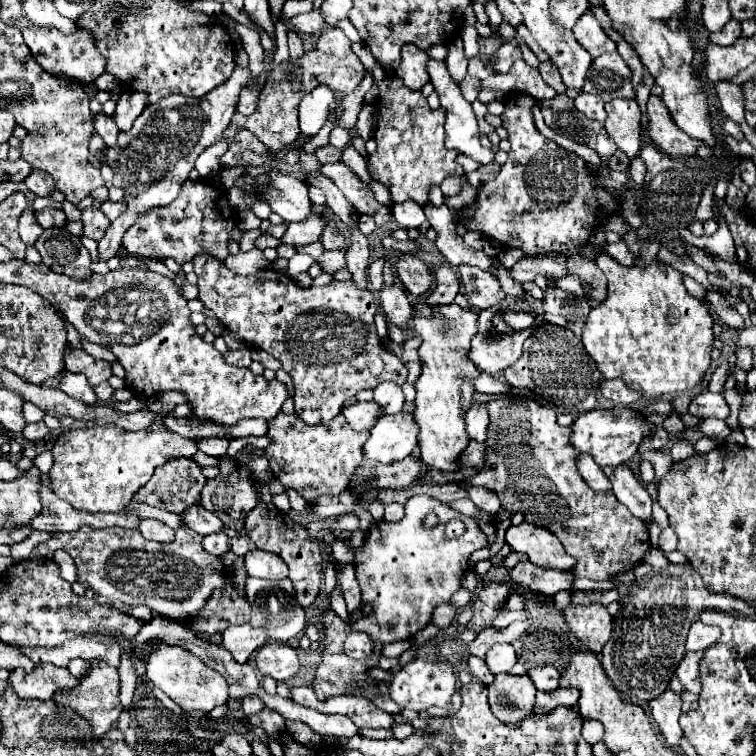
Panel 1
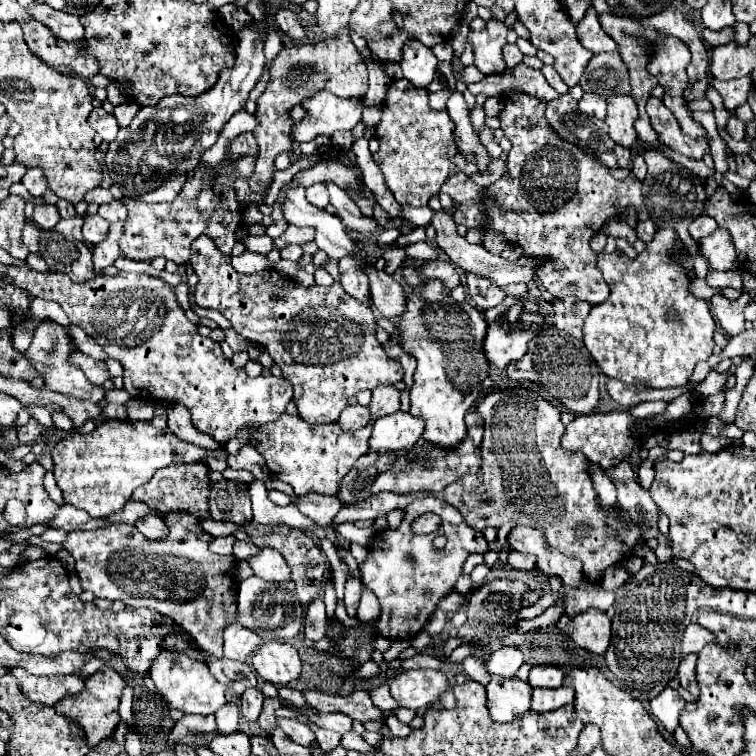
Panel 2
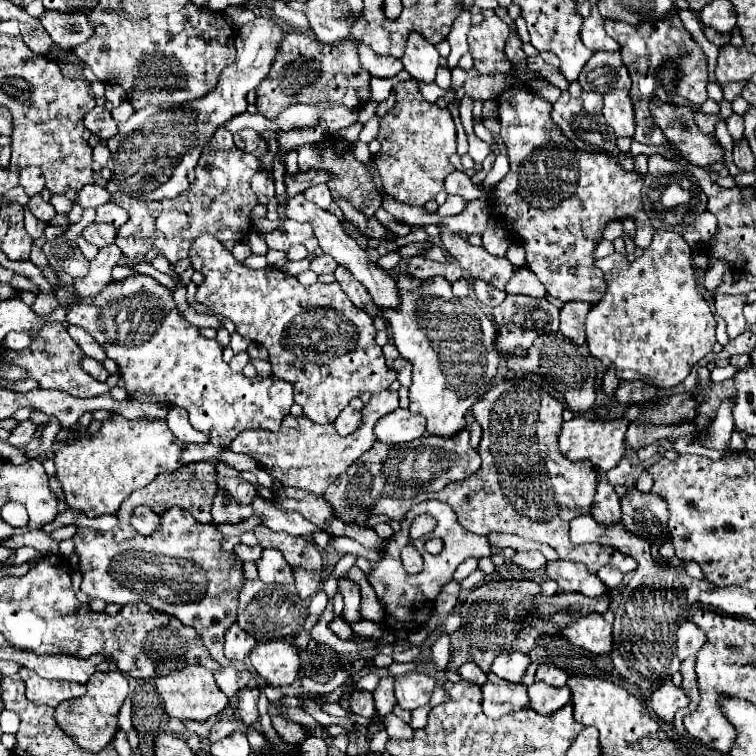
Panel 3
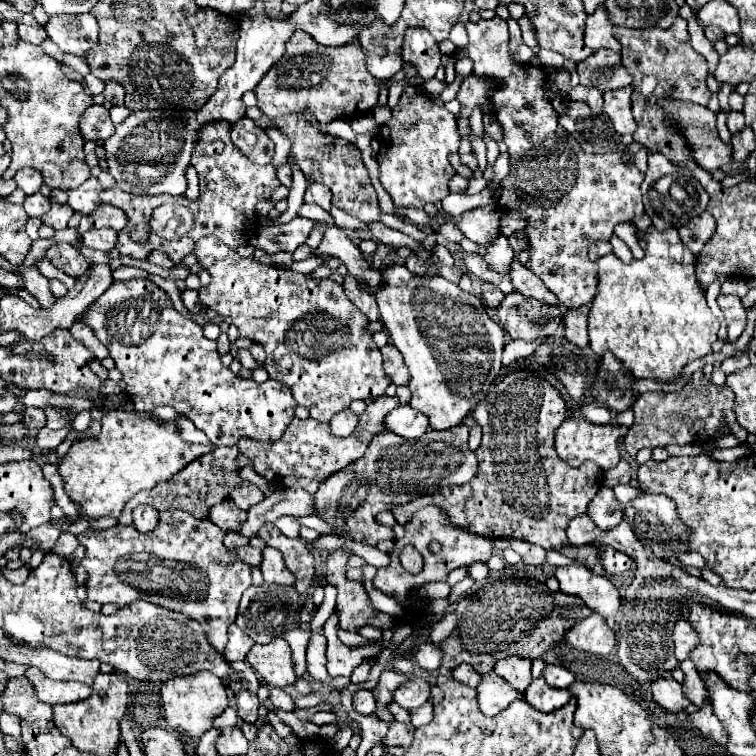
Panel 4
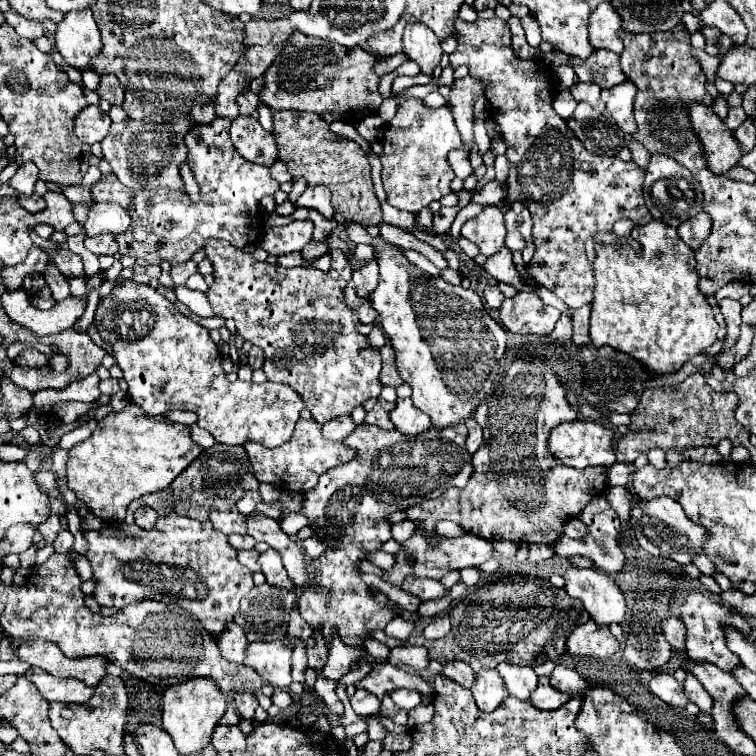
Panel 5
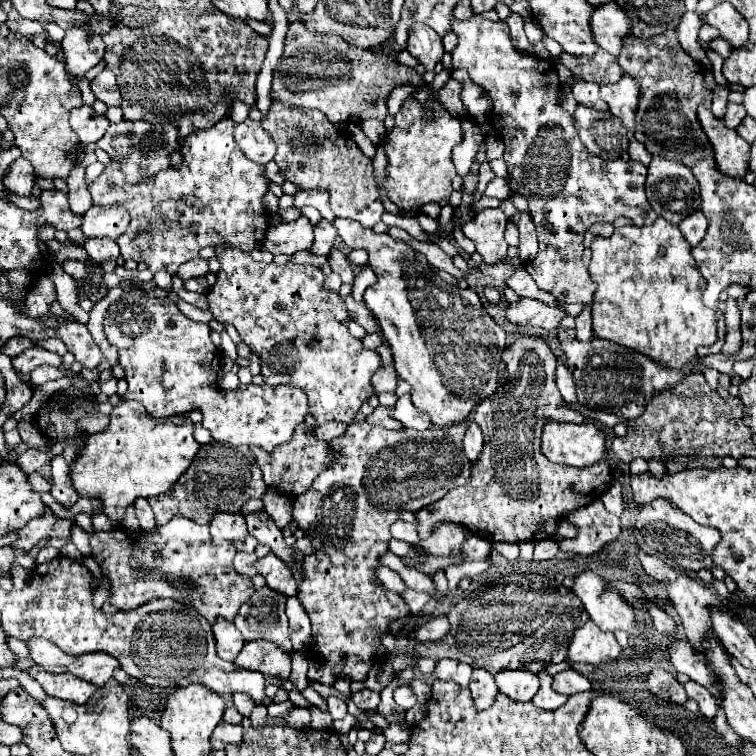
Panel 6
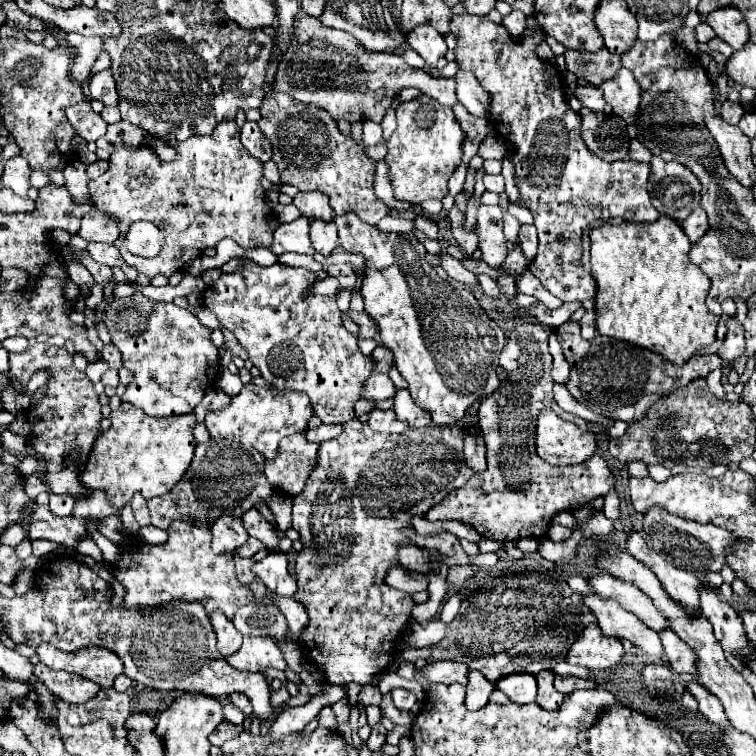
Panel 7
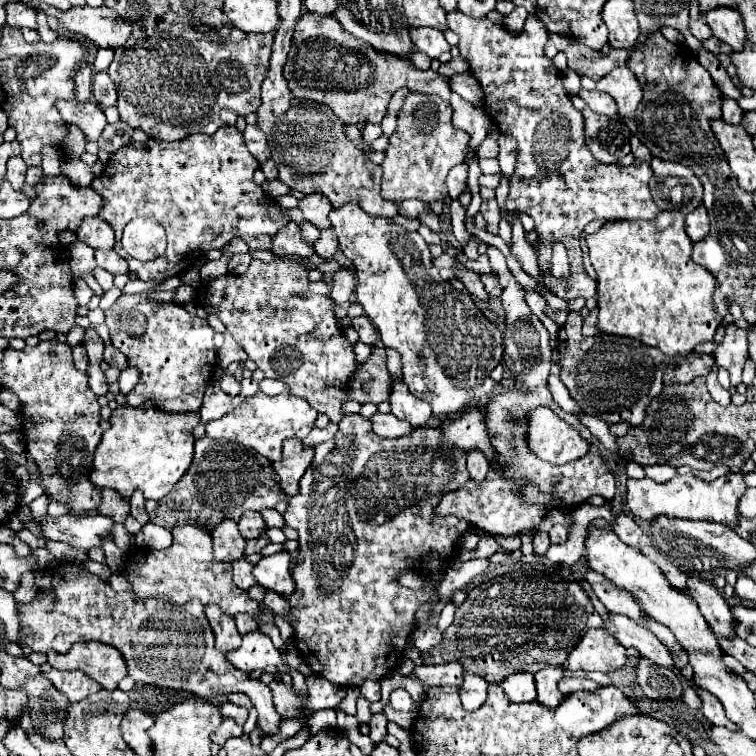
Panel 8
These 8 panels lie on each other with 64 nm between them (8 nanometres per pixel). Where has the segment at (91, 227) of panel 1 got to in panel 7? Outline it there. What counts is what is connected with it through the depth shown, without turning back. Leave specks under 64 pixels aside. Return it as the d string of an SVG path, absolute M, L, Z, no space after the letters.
M88 242L86 246L88 254L100 262L100 264L106 264L106 266L120 266L124 264L118 248L114 244L96 244L96 242Z

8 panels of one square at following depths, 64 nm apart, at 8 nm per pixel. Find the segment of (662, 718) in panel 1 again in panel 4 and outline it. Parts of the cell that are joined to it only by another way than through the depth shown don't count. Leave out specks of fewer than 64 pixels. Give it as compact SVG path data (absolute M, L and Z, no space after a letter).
M670 676L652 682L652 698L660 708L664 708L670 714L676 714L690 706L690 700L682 692L682 684L678 684Z

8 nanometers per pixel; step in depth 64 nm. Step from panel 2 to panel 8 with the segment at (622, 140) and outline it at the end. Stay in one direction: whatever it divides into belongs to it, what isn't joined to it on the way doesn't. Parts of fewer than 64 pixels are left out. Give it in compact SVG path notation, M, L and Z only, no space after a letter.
M618 66L604 80L598 80L596 90L606 92L614 98L618 106L618 116L634 118L636 108L642 100L642 86L628 66Z

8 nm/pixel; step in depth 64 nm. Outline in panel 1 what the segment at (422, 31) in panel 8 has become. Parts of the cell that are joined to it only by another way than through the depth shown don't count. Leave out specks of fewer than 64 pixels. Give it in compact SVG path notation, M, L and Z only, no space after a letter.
M404 44L404 48L402 48L402 62L396 68L396 76L410 90L420 90L428 82L426 62L428 62L428 56L426 56L424 50L416 48L414 44Z

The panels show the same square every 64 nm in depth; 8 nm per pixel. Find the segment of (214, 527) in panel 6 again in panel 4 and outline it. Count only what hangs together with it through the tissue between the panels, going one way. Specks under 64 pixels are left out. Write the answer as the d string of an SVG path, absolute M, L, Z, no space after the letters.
M224 500L216 506L212 506L210 520L214 524L218 524L224 532L230 532L230 530L236 530L246 520L246 512L240 510L232 500Z

